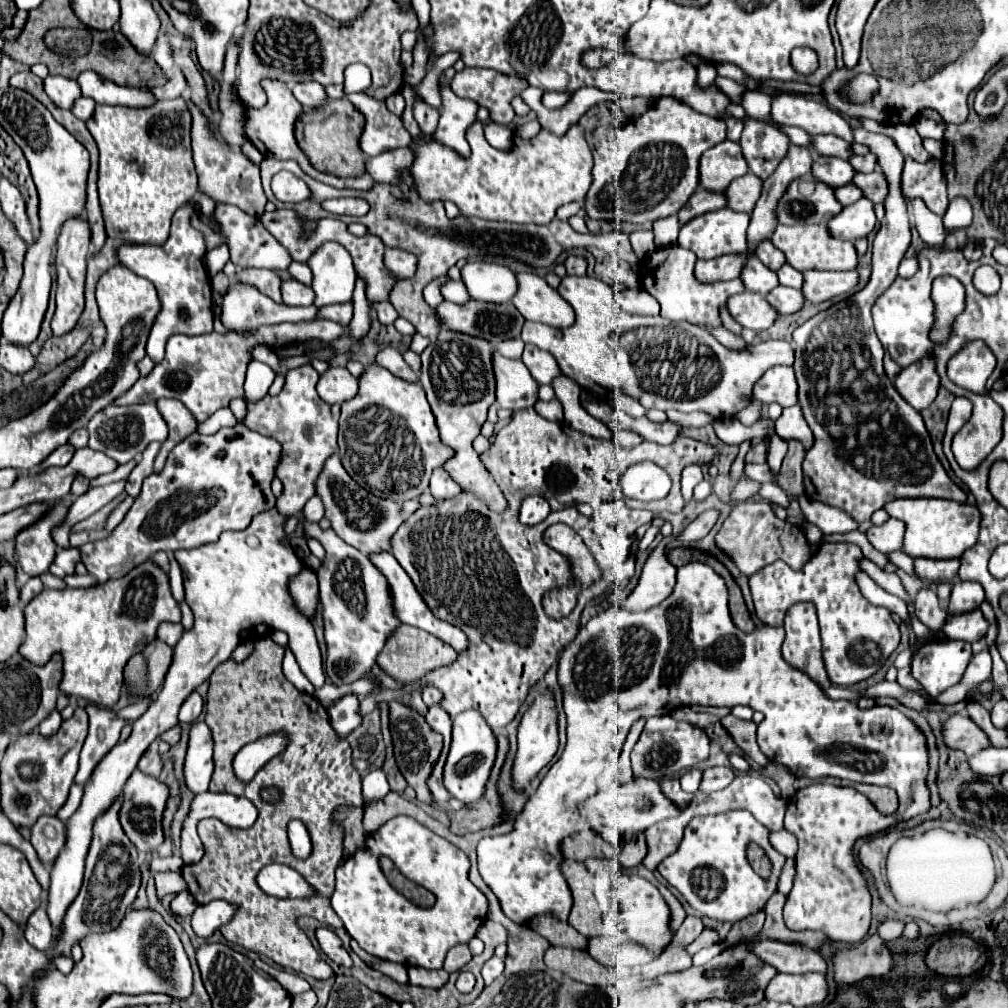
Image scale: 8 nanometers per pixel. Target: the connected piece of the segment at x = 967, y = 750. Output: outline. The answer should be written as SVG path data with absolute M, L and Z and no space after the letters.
M959 713L951 715L941 725L941 735L949 749L963 751L969 757L973 753L979 753L981 749L989 747L987 735L967 715L959 715Z

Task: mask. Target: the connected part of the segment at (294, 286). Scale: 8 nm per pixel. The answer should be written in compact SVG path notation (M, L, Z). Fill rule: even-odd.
M293 277L281 283L281 293L285 305L313 305L313 289L305 287Z

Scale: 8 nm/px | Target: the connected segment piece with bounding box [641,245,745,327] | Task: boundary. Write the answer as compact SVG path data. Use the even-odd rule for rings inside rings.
M671 245L669 249L655 251L647 261L641 265L641 285L647 293L651 293L659 305L661 305L661 317L671 321L689 321L695 325L721 325L719 319L719 307L725 305L727 297L741 293L745 287L741 285L741 279L733 281L717 281L709 285L697 283L693 277L695 267L695 255L687 249L681 249L679 245Z

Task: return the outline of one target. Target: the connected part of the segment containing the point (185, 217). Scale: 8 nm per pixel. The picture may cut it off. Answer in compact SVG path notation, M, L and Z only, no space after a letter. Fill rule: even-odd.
M193 199L175 211L171 235L163 245L125 243L117 247L119 263L131 269L135 275L149 279L155 285L161 301L161 311L155 317L155 323L151 327L149 341L147 341L147 355L155 363L163 361L165 345L171 335L177 335L177 333L203 335L213 331L213 293L211 293L211 281L203 263L207 255L207 245L205 245L205 235L189 225L189 219L193 215L191 205L193 205ZM183 311L187 311L187 317L183 317Z

